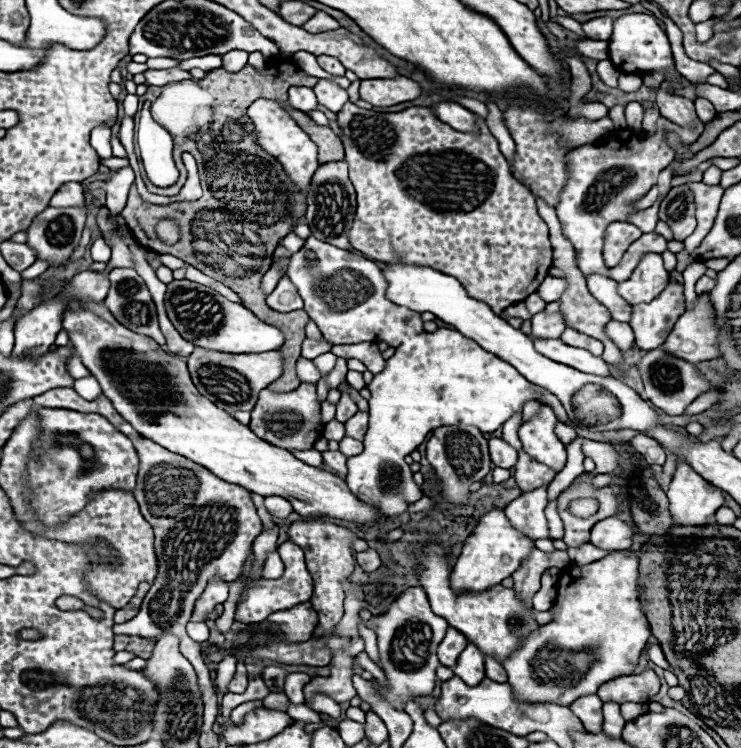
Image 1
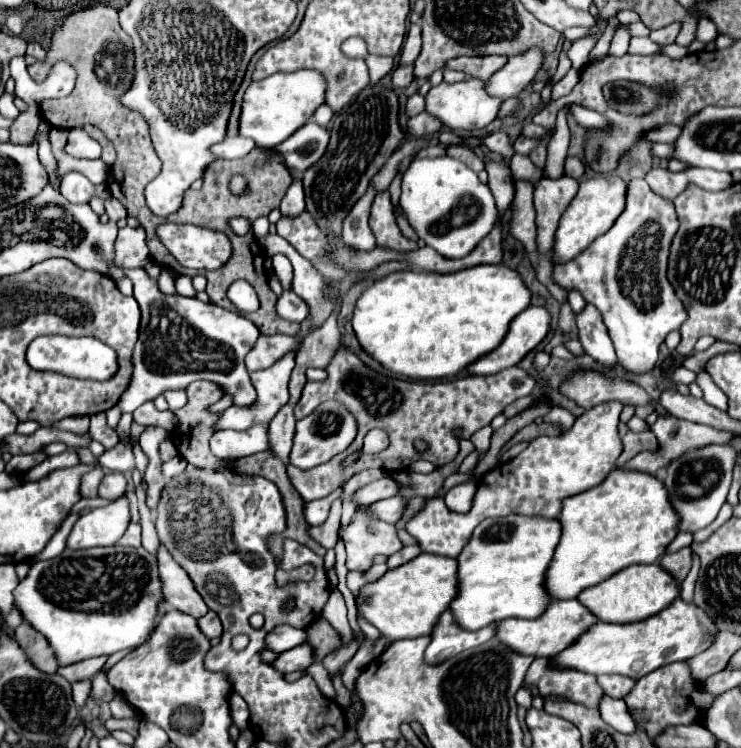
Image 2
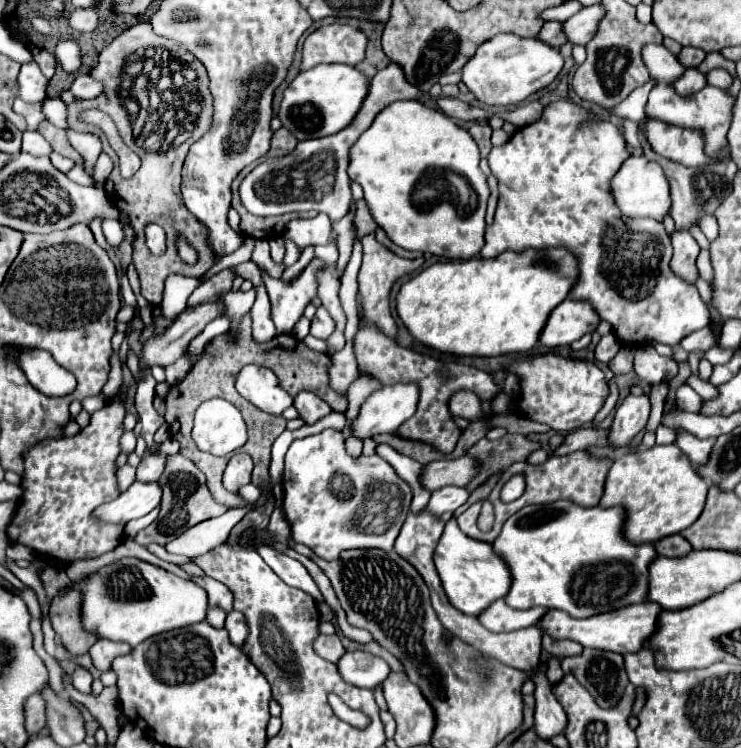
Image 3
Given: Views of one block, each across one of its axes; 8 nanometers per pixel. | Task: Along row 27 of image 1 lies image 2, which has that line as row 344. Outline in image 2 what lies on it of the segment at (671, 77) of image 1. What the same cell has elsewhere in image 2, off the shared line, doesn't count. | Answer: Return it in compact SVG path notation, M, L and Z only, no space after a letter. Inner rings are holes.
M636 178L636 180L630 180L628 206L620 214L618 224L614 224L612 230L608 230L604 236L592 242L592 246L580 252L574 260L554 266L554 280L560 286L564 286L566 290L572 290L572 288L580 290L586 302L594 304L600 310L604 324L608 328L608 334L614 342L618 362L626 370L636 374L642 374L654 368L654 364L658 362L660 344L672 330L678 330L680 324L686 320L686 310L666 280L668 250L676 230L678 230L678 218L676 218L674 204L668 202L666 198L660 198L660 194L652 192L642 178Z

